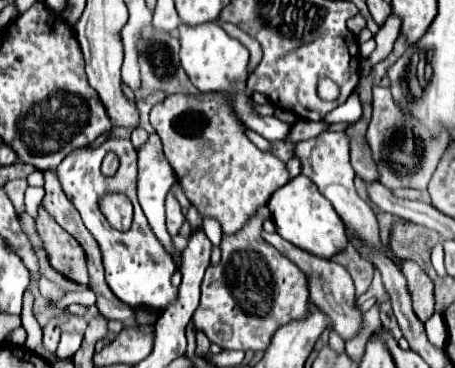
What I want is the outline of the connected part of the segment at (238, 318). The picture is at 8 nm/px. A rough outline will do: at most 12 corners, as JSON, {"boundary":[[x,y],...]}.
{"boundary":[[224,235],[192,323],[264,351],[310,315],[306,275],[262,239]]}

